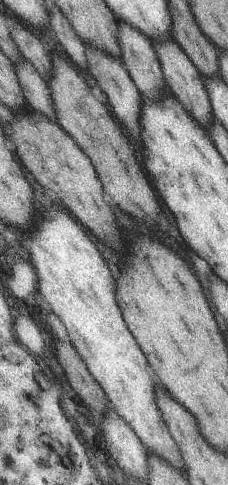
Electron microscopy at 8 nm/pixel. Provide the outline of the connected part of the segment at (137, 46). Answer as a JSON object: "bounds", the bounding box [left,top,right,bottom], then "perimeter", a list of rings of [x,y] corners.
{"bounds":[118,22,166,102],"perimeter":[[[118,22],[121,61],[141,92],[143,102],[166,97],[165,80],[151,40],[127,22]]]}

